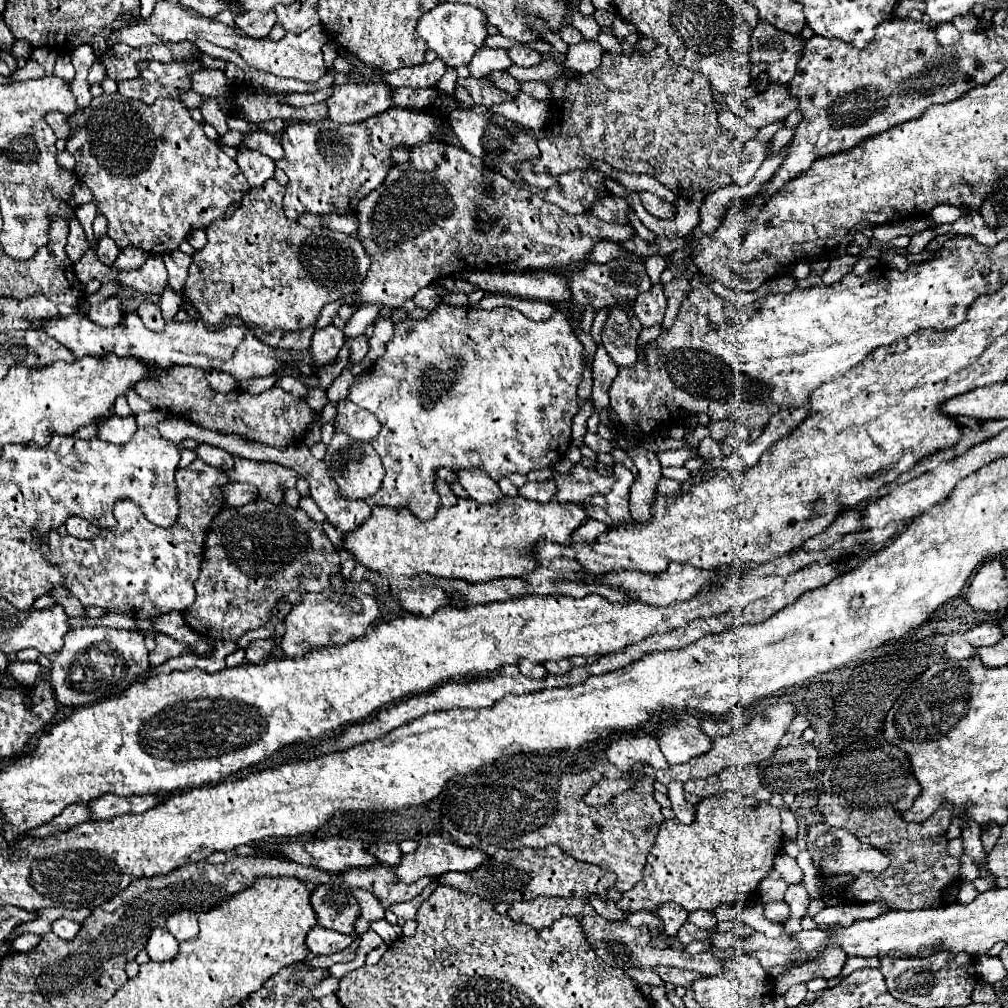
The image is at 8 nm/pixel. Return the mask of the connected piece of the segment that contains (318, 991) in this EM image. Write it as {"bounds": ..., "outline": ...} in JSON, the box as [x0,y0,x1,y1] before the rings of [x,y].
{"bounds":[311,976,339,999],"outline":[[[329,976],[325,981],[321,981],[319,985],[312,987],[311,993],[316,999],[320,999],[327,995],[335,995],[338,987],[339,980],[333,976]]]}

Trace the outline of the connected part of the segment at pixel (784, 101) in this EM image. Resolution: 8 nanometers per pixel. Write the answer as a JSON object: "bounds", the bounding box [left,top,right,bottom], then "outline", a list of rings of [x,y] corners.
{"bounds":[729,83,797,129],"outline":[[[777,83],[777,85],[769,85],[769,89],[753,95],[749,99],[737,97],[737,99],[729,101],[729,107],[747,125],[761,129],[761,127],[765,127],[773,121],[785,119],[789,113],[793,113],[797,109],[797,99],[793,99],[789,95],[787,85]]]}

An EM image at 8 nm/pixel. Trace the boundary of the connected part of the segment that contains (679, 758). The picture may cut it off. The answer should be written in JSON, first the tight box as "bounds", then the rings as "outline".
{"bounds":[659,713,711,765],"outline":[[[675,713],[661,725],[659,747],[671,765],[687,763],[711,747],[711,739],[701,731],[699,721],[687,713]]]}

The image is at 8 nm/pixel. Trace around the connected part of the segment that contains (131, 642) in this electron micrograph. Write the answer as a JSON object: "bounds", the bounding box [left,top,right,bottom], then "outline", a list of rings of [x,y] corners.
{"bounds":[47,627,151,705],"outline":[[[79,627],[79,629],[71,629],[63,641],[65,645],[57,653],[57,659],[53,661],[53,669],[47,675],[53,687],[53,695],[61,705],[89,705],[101,699],[109,699],[113,695],[121,695],[125,689],[129,689],[131,683],[149,675],[151,665],[147,659],[147,647],[139,631],[121,631],[109,627]]]}

